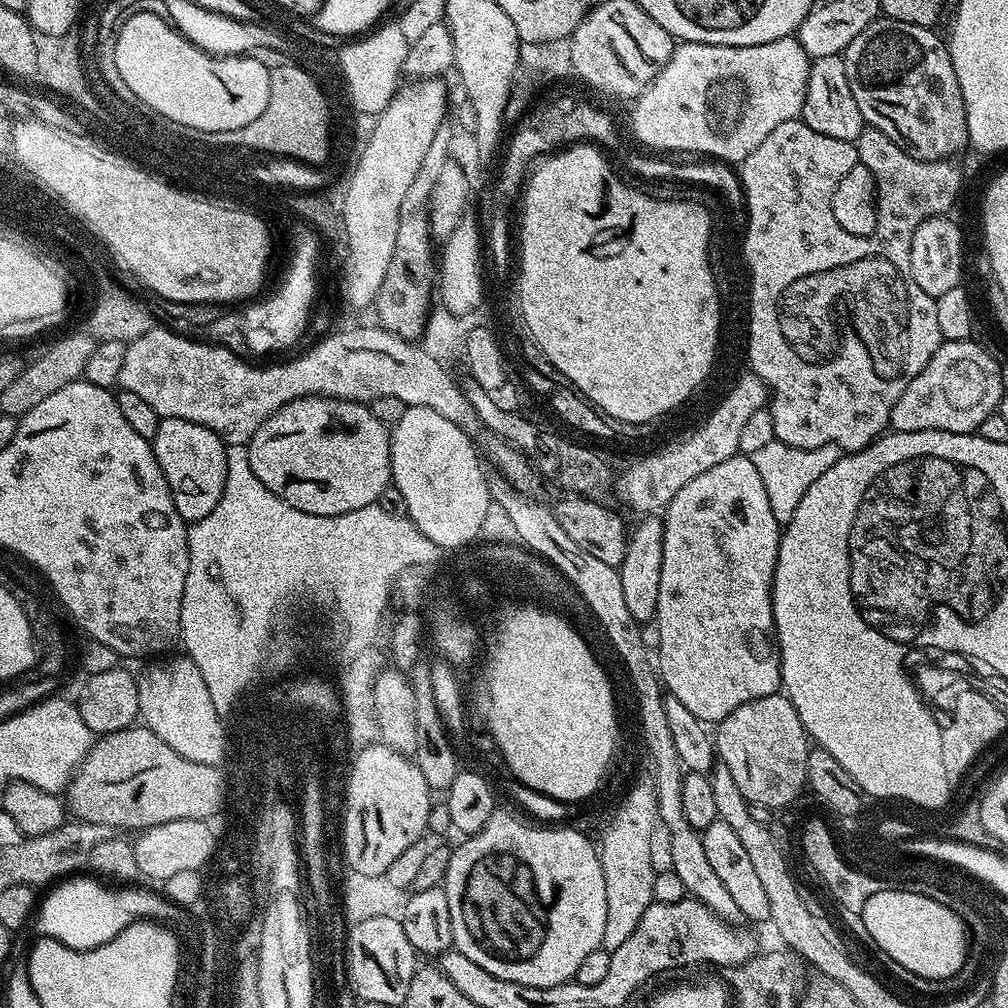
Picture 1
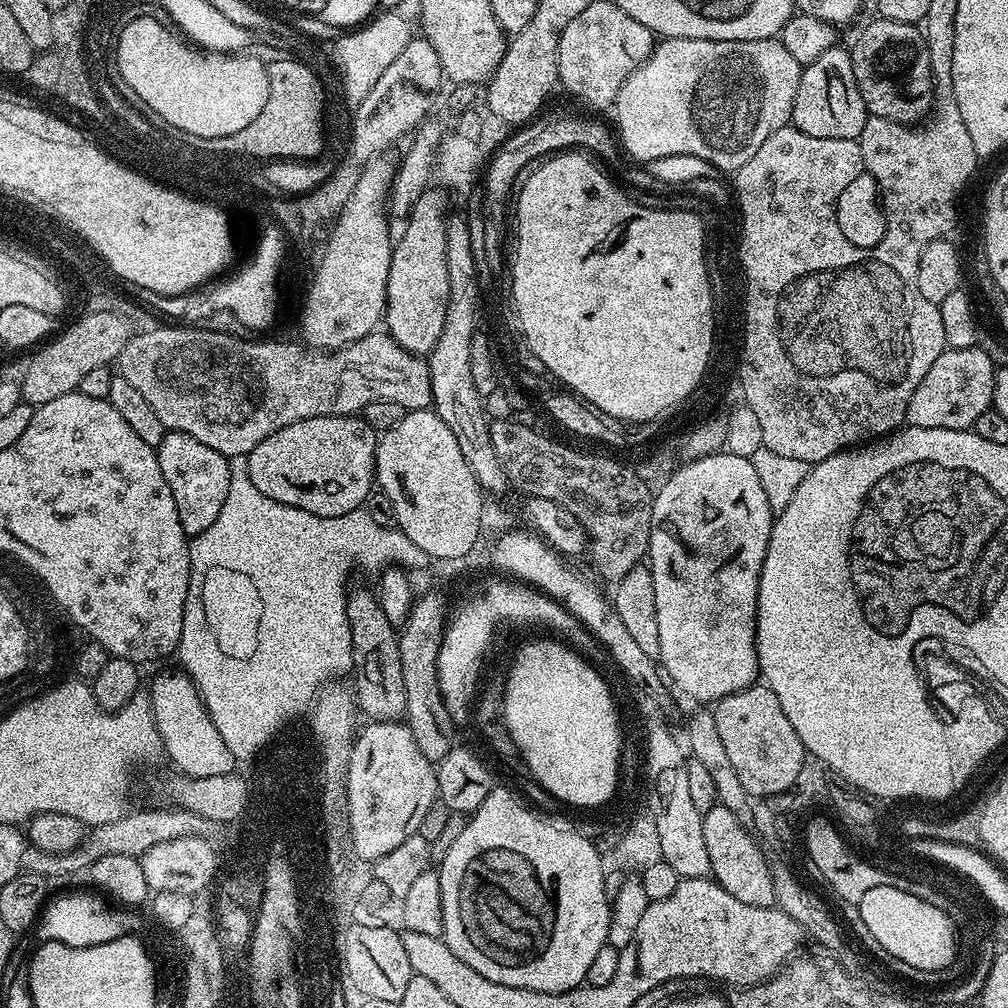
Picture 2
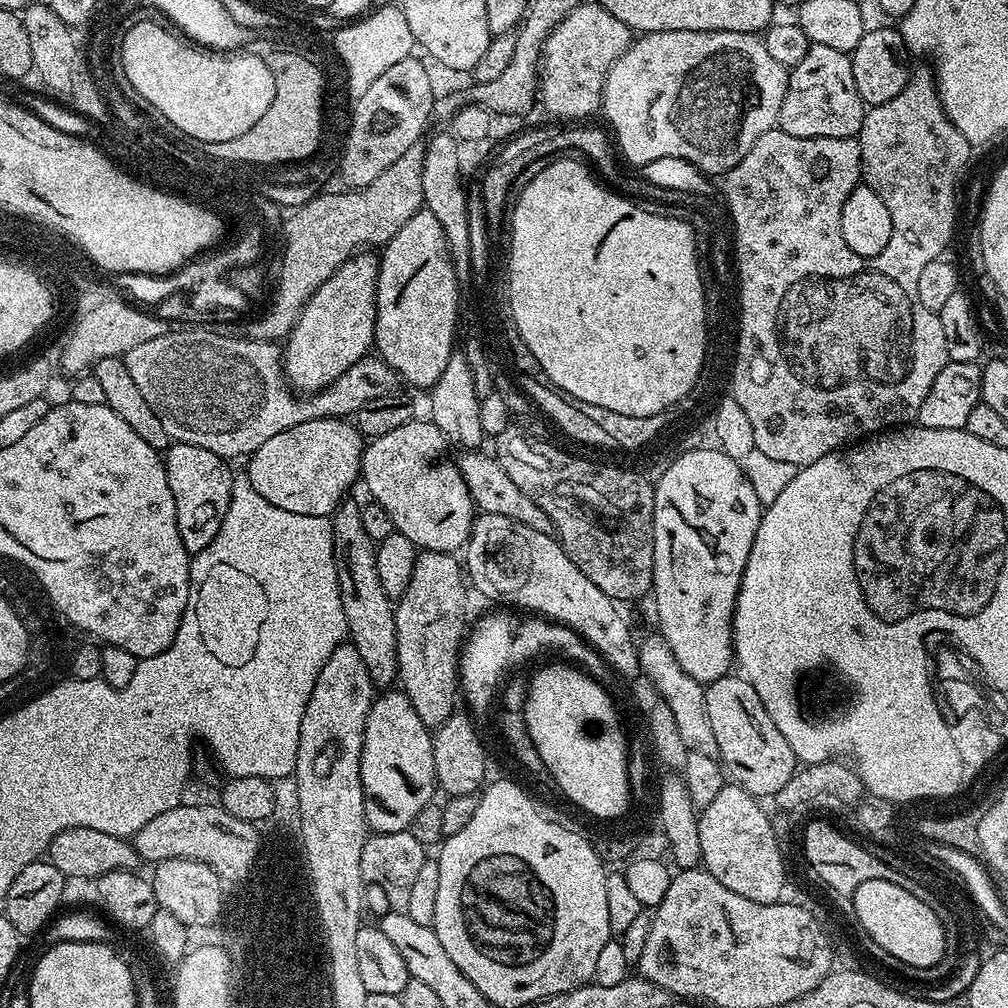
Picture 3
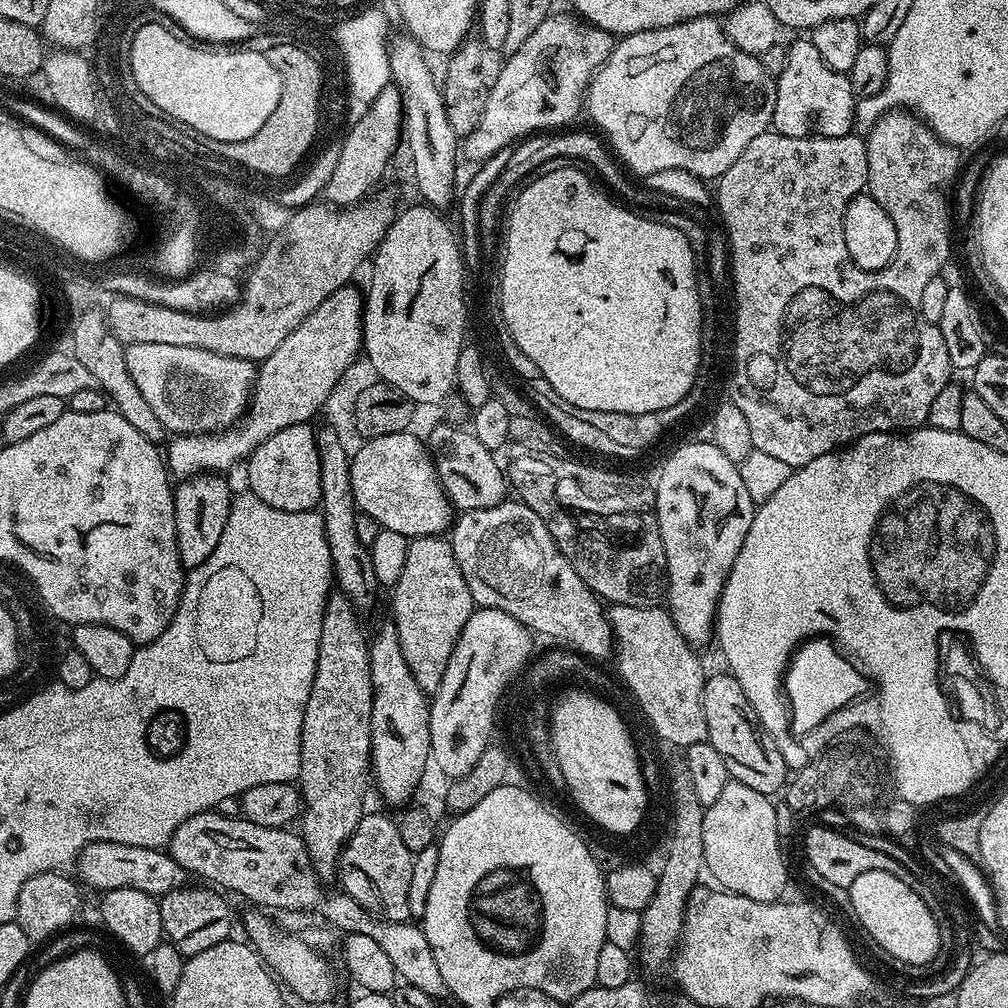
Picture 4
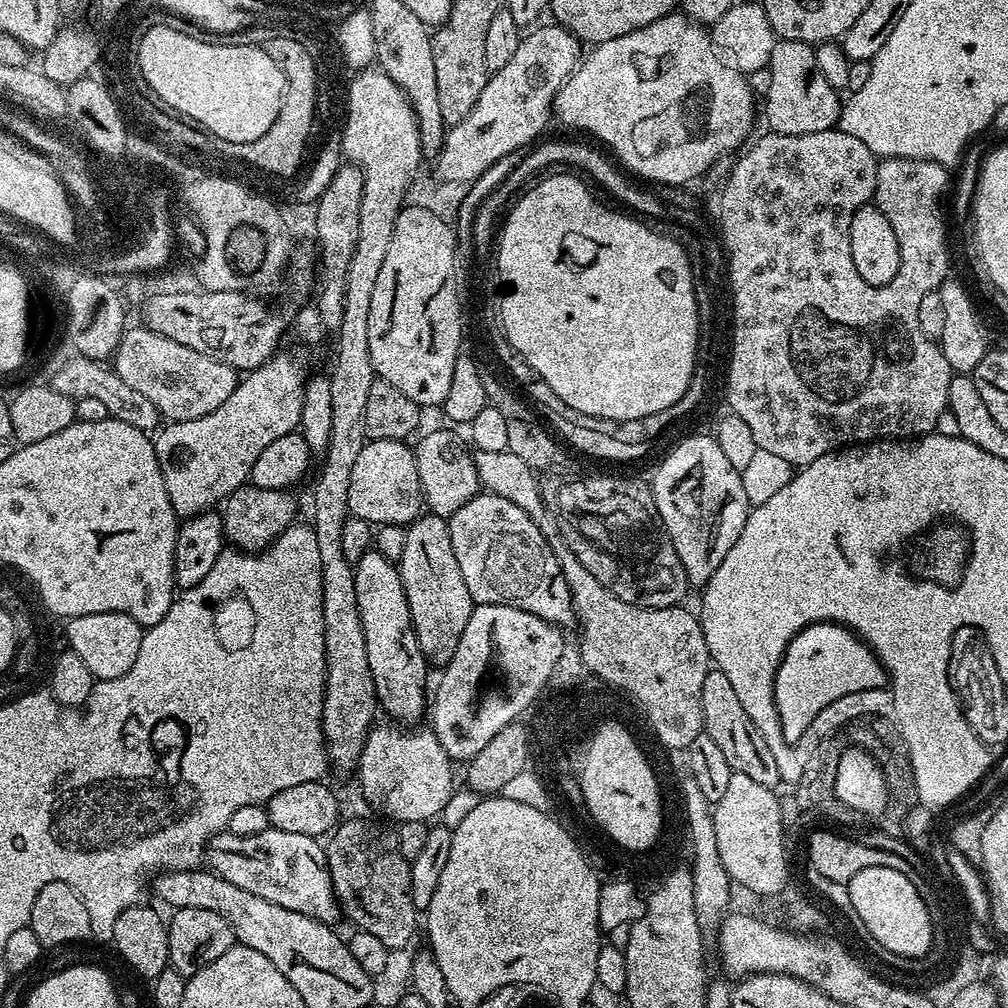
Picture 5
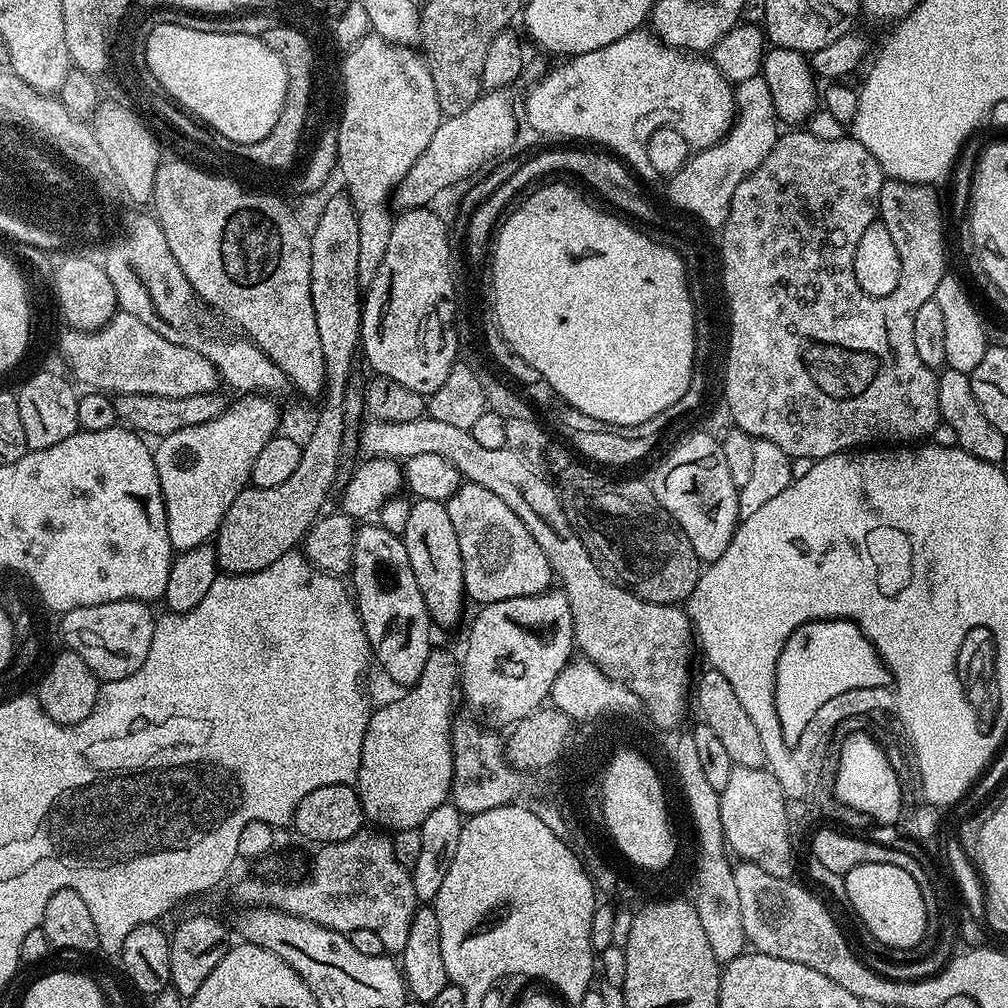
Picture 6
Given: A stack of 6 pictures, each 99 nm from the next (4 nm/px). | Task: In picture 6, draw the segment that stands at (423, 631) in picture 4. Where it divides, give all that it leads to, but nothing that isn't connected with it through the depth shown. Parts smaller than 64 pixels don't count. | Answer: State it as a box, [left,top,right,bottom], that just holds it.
[402,499,466,627]

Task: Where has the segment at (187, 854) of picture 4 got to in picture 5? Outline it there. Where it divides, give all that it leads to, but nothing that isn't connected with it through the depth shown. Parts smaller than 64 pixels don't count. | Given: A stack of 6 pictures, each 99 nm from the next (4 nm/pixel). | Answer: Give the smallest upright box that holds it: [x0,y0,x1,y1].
[206,826,342,926]

